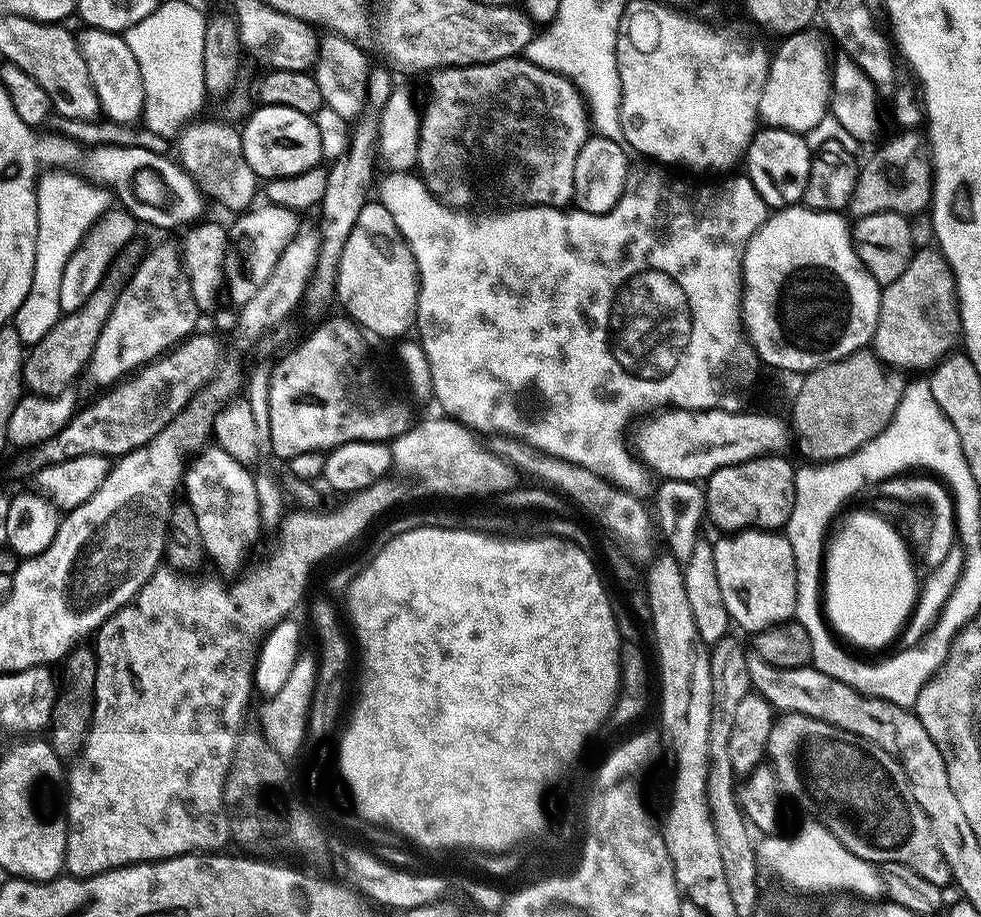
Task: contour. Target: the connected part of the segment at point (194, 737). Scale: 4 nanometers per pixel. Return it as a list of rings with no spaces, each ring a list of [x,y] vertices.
[[[161,566],[142,586],[142,590],[124,608],[120,608],[102,627],[94,633],[94,651],[96,654],[96,701],[92,715],[92,728],[84,743],[78,759],[71,765],[72,773],[67,773],[68,837],[64,866],[69,876],[97,876],[112,868],[124,868],[127,864],[143,864],[154,860],[169,860],[175,856],[189,854],[212,854],[230,840],[230,816],[224,813],[224,783],[236,753],[238,729],[241,727],[240,715],[252,696],[254,678],[248,675],[248,656],[244,652],[208,652],[208,588],[192,588],[192,578],[179,572],[173,572],[167,566]]]

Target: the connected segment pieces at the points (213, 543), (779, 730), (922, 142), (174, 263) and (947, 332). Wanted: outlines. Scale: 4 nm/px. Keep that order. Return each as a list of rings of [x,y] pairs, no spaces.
[[[215,446],[205,447],[193,460],[187,465],[182,492],[188,495],[186,502],[194,510],[194,518],[198,518],[207,559],[224,572],[236,572],[247,562],[262,533],[255,478],[226,450]]]
[[[786,712],[772,725],[766,756],[781,793],[787,799],[789,796],[802,811],[809,812],[815,823],[830,830],[850,854],[858,854],[858,858],[877,866],[901,864],[914,870],[914,874],[922,874],[926,882],[934,882],[934,886],[941,889],[952,884],[952,875],[946,866],[946,858],[942,858],[942,850],[938,850],[938,838],[934,838],[930,818],[922,814],[922,806],[914,802],[914,794],[908,795],[902,766],[895,756],[882,750],[882,746],[856,732],[842,730],[807,714]]]
[[[905,129],[880,147],[857,173],[855,192],[849,204],[853,217],[878,212],[896,212],[907,216],[925,211],[932,199],[934,174],[927,135],[919,129]]]
[[[172,244],[149,247],[144,261],[138,270],[134,270],[122,294],[118,294],[118,302],[114,302],[114,310],[110,310],[106,326],[102,326],[102,334],[98,334],[87,373],[91,373],[98,384],[113,385],[187,340],[197,331],[196,323],[200,319],[202,313],[190,290],[190,278],[184,268],[181,249]]]
[[[923,247],[919,250],[913,251],[912,261],[910,266],[906,266],[906,270],[902,270],[902,274],[899,278],[894,278],[894,282],[883,285],[880,293],[880,309],[878,310],[878,322],[876,335],[871,340],[871,347],[874,349],[877,356],[884,361],[885,364],[891,366],[896,370],[905,370],[904,368],[925,368],[925,370],[931,370],[944,359],[945,356],[949,355],[953,351],[952,348],[961,343],[962,340],[962,329],[960,327],[960,305],[956,298],[956,279],[952,273],[952,268],[946,262],[946,258],[940,251],[935,247]]]

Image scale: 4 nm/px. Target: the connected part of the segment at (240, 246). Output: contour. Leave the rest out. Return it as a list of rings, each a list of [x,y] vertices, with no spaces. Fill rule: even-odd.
[[[267,202],[253,206],[233,219],[236,221],[228,228],[228,239],[234,260],[236,256],[236,265],[233,268],[231,265],[226,272],[226,290],[228,294],[232,294],[233,305],[246,303],[254,294],[254,290],[258,290],[262,282],[266,282],[266,278],[274,274],[274,266],[278,258],[282,258],[286,248],[301,231],[300,219],[301,217],[292,209]]]

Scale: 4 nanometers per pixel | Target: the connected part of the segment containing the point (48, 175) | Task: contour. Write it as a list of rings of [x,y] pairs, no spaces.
[[[41,171],[36,181],[36,205],[38,206],[38,234],[32,250],[32,277],[30,290],[24,292],[22,306],[16,308],[16,315],[10,324],[18,330],[25,346],[37,344],[62,315],[58,298],[62,291],[62,274],[70,254],[78,250],[82,238],[99,216],[108,211],[114,196],[108,188],[97,186],[92,180],[72,172]]]

